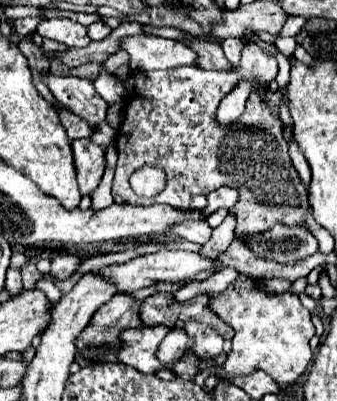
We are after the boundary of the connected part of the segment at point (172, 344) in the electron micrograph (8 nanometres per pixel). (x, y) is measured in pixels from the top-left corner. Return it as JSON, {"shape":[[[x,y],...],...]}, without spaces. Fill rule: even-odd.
{"shape":[[[171,329],[171,333],[165,337],[165,341],[161,343],[161,349],[157,351],[157,357],[163,361],[165,367],[173,367],[185,351],[193,351],[191,349],[191,341],[187,337],[187,333],[183,329]]]}

